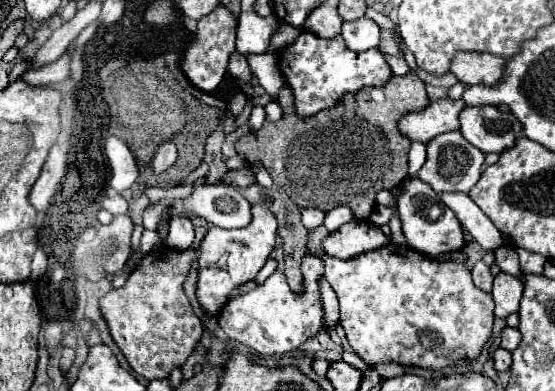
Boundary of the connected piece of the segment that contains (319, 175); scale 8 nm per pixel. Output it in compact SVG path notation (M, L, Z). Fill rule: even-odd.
M414 74L392 76L384 88L360 88L358 92L350 92L344 96L342 106L322 110L310 118L296 118L294 114L294 98L288 86L282 86L278 92L278 104L282 106L284 116L278 122L264 122L258 132L248 132L238 140L236 152L242 154L248 164L260 162L274 184L278 184L298 208L320 208L324 212L336 206L348 206L356 214L358 220L366 220L374 210L374 198L380 188L392 188L400 184L408 176L408 150L410 140L398 130L398 120L408 114L422 110L430 104L424 82Z

